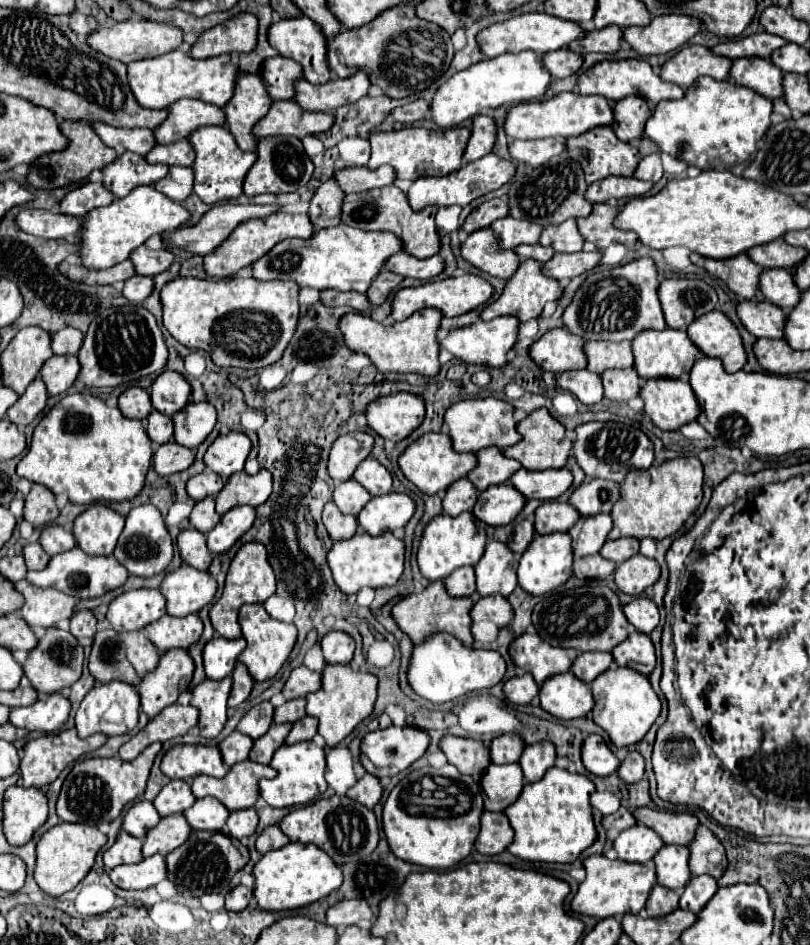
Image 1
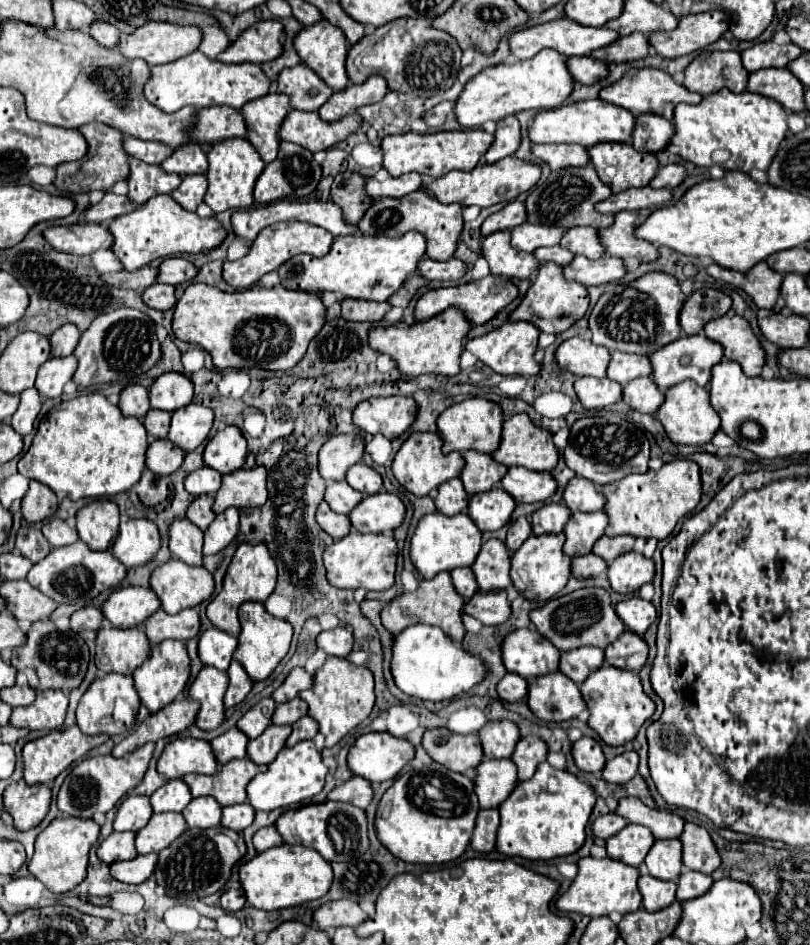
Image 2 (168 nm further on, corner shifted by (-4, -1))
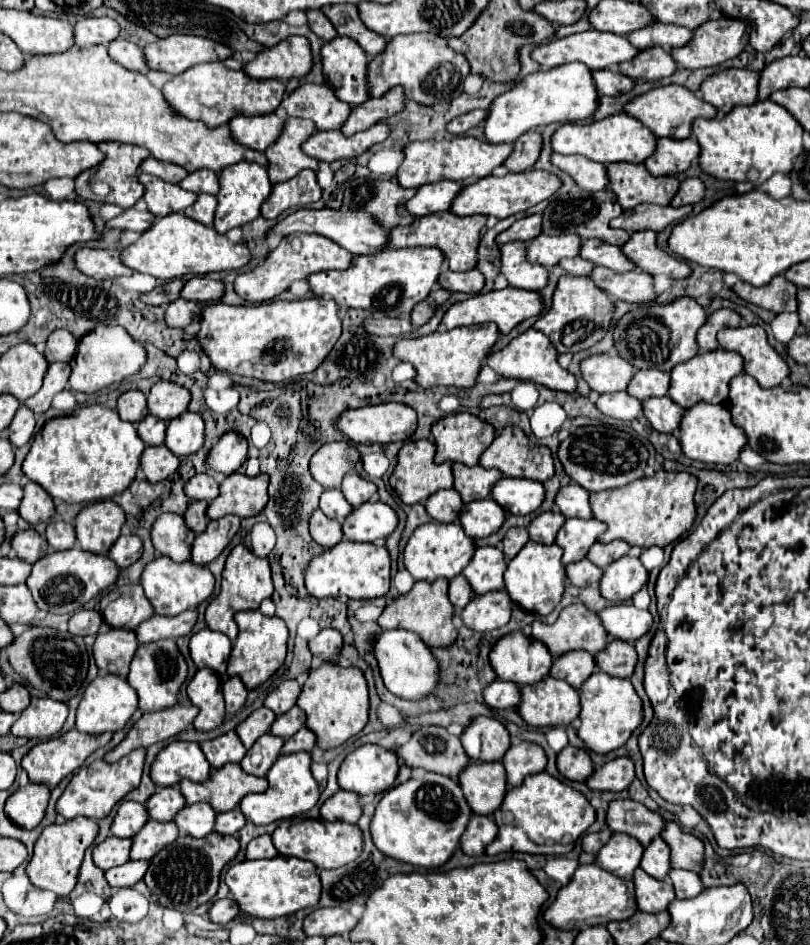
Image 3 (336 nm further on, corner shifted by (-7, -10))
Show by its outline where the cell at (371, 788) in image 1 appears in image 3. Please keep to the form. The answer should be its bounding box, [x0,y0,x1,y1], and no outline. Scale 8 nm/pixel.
[319,790,361,824]

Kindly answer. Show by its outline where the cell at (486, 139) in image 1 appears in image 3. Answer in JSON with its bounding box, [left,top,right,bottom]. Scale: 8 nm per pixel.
[505,130,543,172]

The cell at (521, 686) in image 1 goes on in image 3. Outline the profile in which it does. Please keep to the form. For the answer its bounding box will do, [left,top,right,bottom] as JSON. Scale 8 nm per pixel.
[485,680,519,708]

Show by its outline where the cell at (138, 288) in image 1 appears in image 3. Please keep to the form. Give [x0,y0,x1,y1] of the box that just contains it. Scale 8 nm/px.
[165,300,201,328]

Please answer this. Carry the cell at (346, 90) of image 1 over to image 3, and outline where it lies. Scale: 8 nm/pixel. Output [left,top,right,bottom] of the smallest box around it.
[341,86,405,136]

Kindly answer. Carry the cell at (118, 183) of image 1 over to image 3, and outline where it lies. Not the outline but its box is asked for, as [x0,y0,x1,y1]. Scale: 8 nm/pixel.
[139,174,197,216]

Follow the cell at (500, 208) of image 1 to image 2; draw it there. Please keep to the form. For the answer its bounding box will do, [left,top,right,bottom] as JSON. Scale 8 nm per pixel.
[482,201,526,237]

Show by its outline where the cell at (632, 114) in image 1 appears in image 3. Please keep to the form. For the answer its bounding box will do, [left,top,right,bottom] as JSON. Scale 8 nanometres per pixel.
[645,136,699,176]

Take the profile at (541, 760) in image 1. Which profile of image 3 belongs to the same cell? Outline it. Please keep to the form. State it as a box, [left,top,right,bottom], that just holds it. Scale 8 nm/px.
[503,742,547,786]

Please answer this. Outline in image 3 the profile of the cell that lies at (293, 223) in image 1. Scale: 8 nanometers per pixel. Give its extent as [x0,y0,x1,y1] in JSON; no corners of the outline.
[235,234,353,302]

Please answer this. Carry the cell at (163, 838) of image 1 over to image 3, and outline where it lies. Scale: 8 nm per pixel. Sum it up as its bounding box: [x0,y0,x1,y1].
[131,820,177,860]

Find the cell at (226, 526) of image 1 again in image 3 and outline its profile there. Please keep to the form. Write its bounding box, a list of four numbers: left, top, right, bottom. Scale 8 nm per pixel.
[191,516,239,564]

